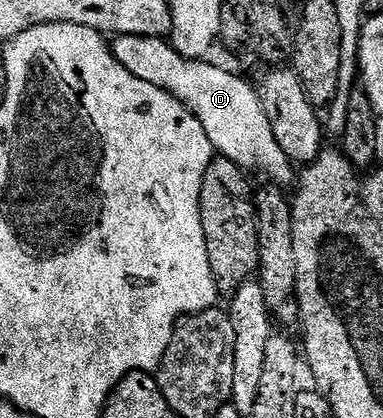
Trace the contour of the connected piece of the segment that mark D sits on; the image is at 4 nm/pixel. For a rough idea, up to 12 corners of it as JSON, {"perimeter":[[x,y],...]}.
{"perimeter":[[116,36],[125,71],[191,110],[218,156],[280,187],[296,170],[256,86],[163,37]]}

